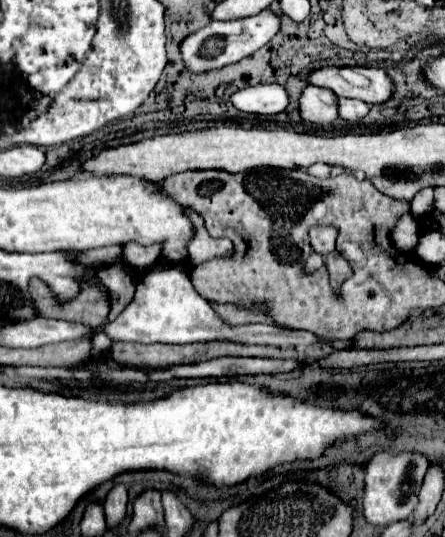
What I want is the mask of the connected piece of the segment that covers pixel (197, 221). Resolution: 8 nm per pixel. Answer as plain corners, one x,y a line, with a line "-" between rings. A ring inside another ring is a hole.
186,207
186,213
188,217
192,219
194,227
196,227
196,235
194,239
190,241
188,245
188,251
190,251
190,263
192,265
200,265
204,261
210,261
212,257
218,257
218,255
230,255
232,253
232,243
227,238
214,239
206,233
204,229
204,221
198,213
194,213
192,209

